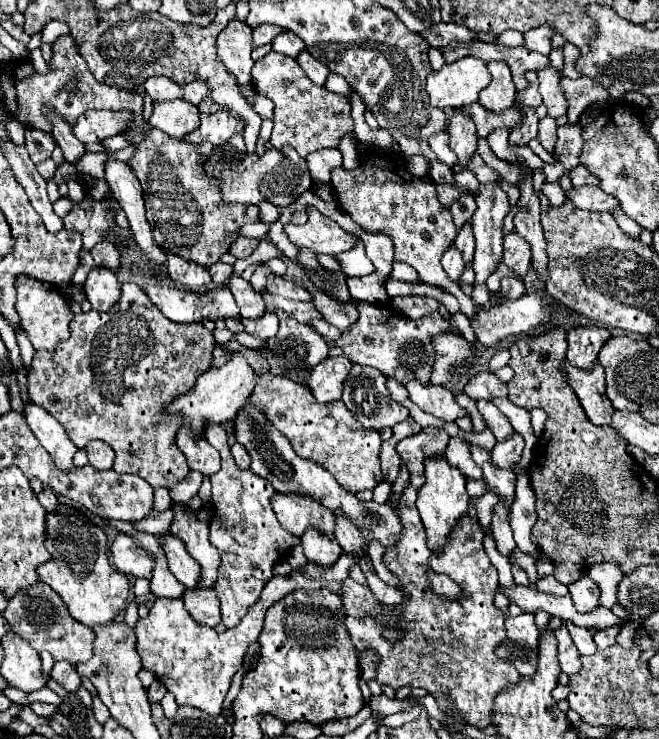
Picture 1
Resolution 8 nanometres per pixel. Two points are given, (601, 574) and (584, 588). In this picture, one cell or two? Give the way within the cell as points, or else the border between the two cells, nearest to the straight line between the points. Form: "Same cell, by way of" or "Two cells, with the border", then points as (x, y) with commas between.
Two cells, with the border (587, 575), (590, 578), (592, 578), (592, 580), (594, 580), (594, 582), (596, 582), (596, 584), (598, 584), (598, 586), (600, 587), (600, 606)

